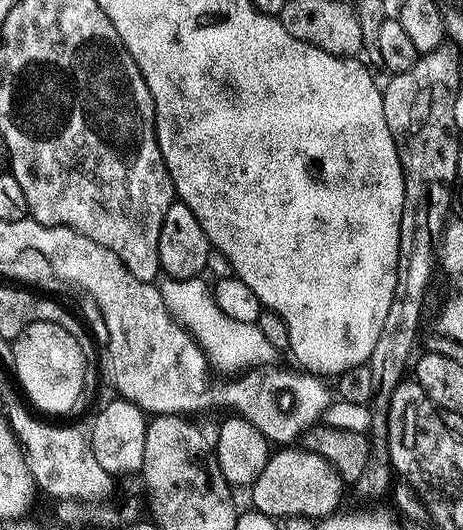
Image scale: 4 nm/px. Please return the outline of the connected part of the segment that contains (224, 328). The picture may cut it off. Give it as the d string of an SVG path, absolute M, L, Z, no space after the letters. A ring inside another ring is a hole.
M203 278L159 280L160 296L166 309L173 319L196 340L197 345L204 351L208 366L213 372L221 371L228 377L236 377L253 369L264 369L278 359L278 353L262 337L262 329L255 323L234 321L234 317L226 317L222 309L218 309L218 301L214 301L212 288ZM237 374L237 375L236 375Z

